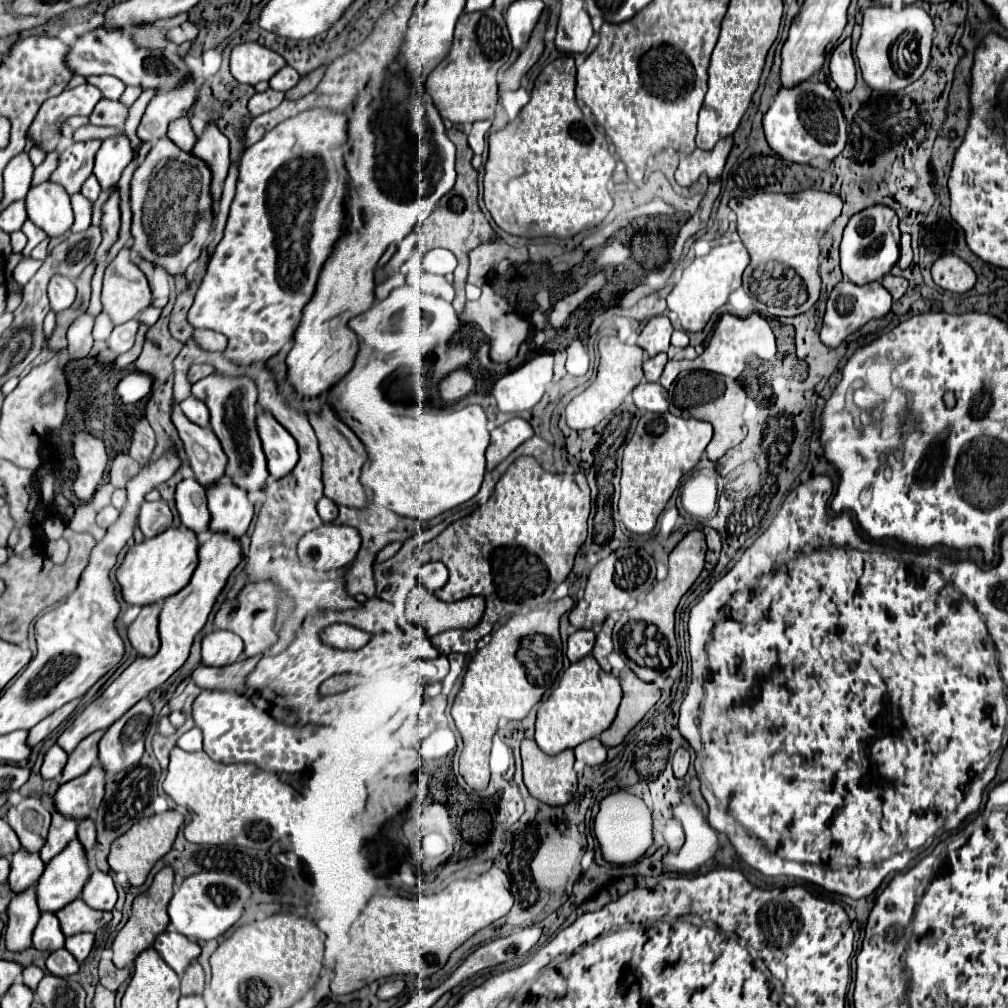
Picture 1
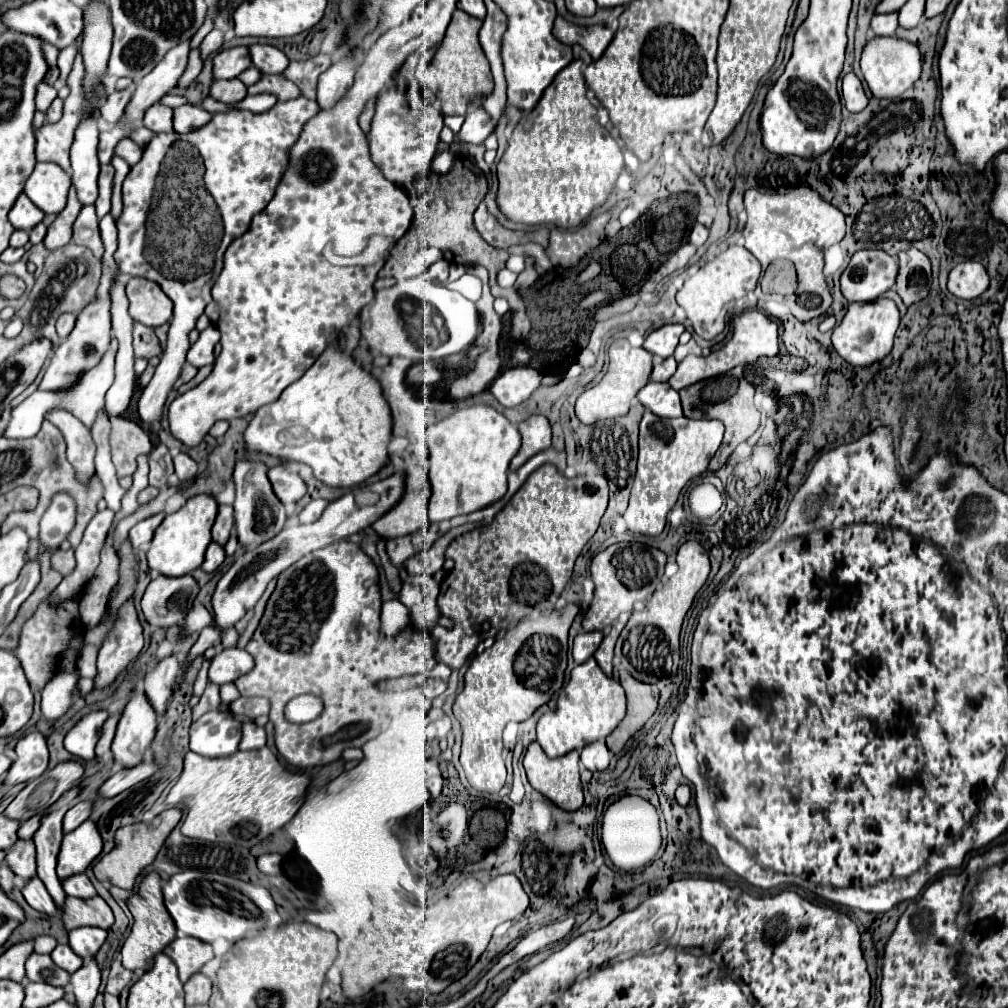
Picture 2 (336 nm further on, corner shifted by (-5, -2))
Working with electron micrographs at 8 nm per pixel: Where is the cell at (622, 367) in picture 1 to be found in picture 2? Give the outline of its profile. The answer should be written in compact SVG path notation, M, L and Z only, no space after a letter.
M622 338L622 340L612 342L608 356L610 356L610 364L608 364L604 378L594 388L580 394L578 400L576 400L576 416L582 424L596 424L598 420L626 416L632 398L638 394L638 390L642 386L646 386L646 382L650 378L652 354L648 350L634 348L628 340Z

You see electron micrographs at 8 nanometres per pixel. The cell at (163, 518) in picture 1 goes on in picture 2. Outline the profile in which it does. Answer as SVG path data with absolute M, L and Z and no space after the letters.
M164 512L160 514L154 514L142 522L138 522L132 530L130 530L130 542L134 548L140 548L140 546L148 546L152 536L154 536L154 530L160 526L160 522L164 520Z

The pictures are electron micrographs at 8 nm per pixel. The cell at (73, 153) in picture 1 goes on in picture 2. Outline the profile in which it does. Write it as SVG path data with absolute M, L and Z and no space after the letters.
M126 88L126 90L120 90L120 92L108 94L104 106L100 108L102 118L104 118L106 122L114 122L114 124L116 124L116 122L122 118L124 108L126 108L130 96L132 96L132 88Z

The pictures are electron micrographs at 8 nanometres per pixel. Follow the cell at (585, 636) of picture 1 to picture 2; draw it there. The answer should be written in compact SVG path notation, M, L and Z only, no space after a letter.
M584 632L584 634L578 634L574 638L574 650L572 650L576 664L582 664L584 660L588 660L596 652L600 642L602 642L602 632Z

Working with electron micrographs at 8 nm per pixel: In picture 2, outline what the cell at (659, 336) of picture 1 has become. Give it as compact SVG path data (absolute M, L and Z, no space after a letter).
M664 324L662 328L648 334L648 338L644 340L644 348L654 356L668 358L678 346L678 338L682 332L684 332L682 324Z

